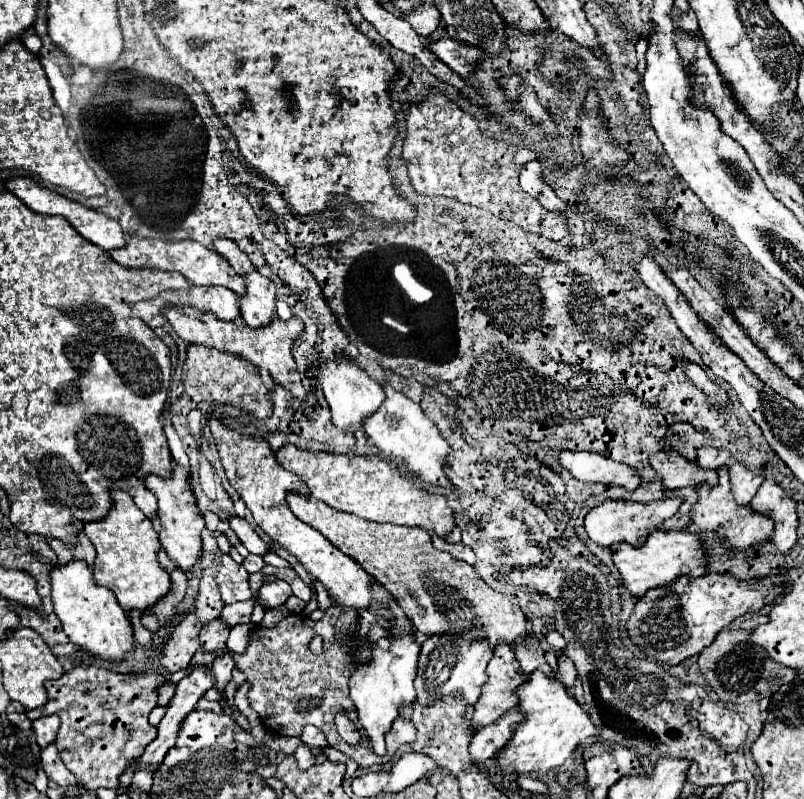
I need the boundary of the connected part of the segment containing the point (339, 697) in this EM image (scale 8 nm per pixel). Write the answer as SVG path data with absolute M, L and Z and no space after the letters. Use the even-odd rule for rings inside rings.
M332 606L324 612L324 618L318 622L310 620L304 614L292 614L286 620L282 620L276 628L258 626L250 636L248 650L244 654L234 654L234 652L230 654L236 660L236 666L248 676L248 682L252 686L248 692L250 706L260 714L268 732L278 736L300 736L302 728L306 724L312 724L326 734L330 748L344 752L348 758L356 760L360 768L366 768L376 762L388 762L402 744L414 740L416 728L410 720L398 716L392 730L386 734L388 752L384 756L376 756L370 740L366 738L356 746L350 746L340 738L334 724L334 716L338 712L346 712L352 722L358 720L358 712L348 696L350 694L348 678L354 670L350 650L354 650L354 644L336 642L334 624L340 618L340 614L342 608ZM314 636L322 636L324 640L324 650L320 654L312 654L308 648Z

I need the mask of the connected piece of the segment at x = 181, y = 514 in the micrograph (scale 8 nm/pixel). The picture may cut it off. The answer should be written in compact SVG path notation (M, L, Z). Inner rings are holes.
M174 466L170 478L162 476L146 476L144 480L146 488L156 494L158 498L158 518L160 518L160 542L166 548L170 560L178 564L184 572L192 570L196 560L202 556L202 530L204 530L204 518L198 512L194 492L190 488L190 472L184 466Z

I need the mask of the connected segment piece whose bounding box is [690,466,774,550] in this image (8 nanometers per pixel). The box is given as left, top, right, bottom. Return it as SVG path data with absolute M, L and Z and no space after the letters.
M726 466L724 468L718 468L718 476L720 476L720 482L716 486L708 486L708 484L698 486L700 500L690 510L692 528L696 532L700 532L702 536L706 532L714 530L716 534L720 534L720 536L726 538L730 550L736 550L736 548L744 550L744 548L750 548L754 542L760 542L760 540L770 538L772 532L774 532L774 522L768 516L750 510L750 506L736 504L736 500L732 496L732 490L730 490L730 476L728 476L728 468Z

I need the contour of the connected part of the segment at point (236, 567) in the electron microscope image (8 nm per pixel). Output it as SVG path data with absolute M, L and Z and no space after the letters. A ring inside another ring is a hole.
M230 554L220 556L218 568L216 568L216 582L224 604L234 604L234 602L244 602L254 598L248 584L246 568L234 562Z

